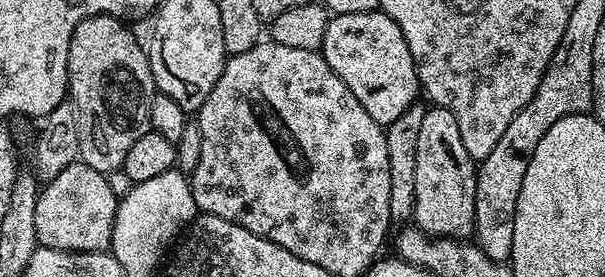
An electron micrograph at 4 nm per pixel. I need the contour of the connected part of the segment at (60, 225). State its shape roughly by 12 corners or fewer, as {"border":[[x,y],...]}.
{"border":[[81,161],[38,194],[38,244],[106,250],[119,200]]}

